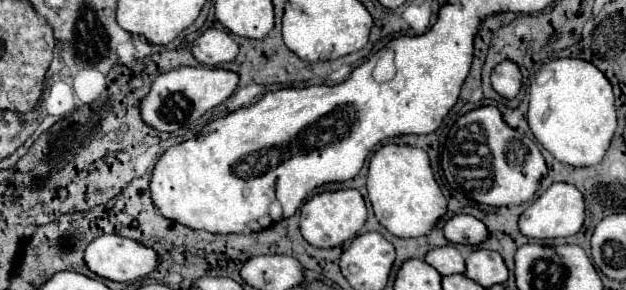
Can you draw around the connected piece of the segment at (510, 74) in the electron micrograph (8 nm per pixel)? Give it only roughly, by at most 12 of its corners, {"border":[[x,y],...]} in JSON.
{"border":[[513,61],[493,69],[499,95],[513,99],[521,89],[521,71]]}

